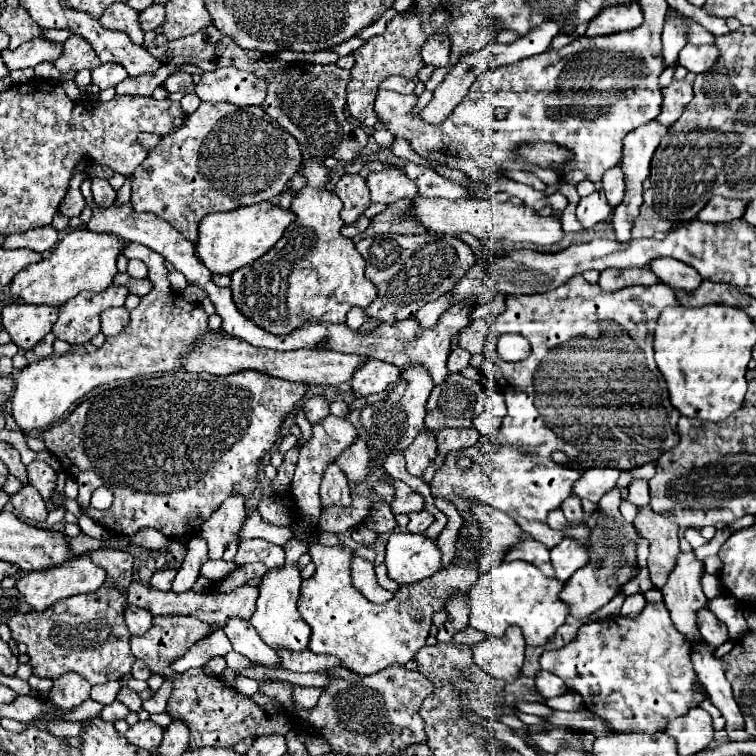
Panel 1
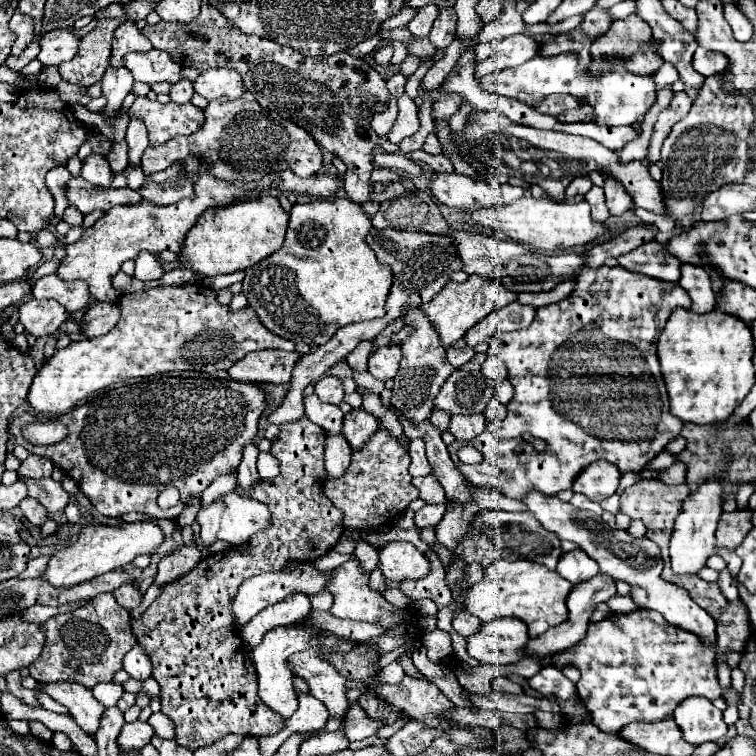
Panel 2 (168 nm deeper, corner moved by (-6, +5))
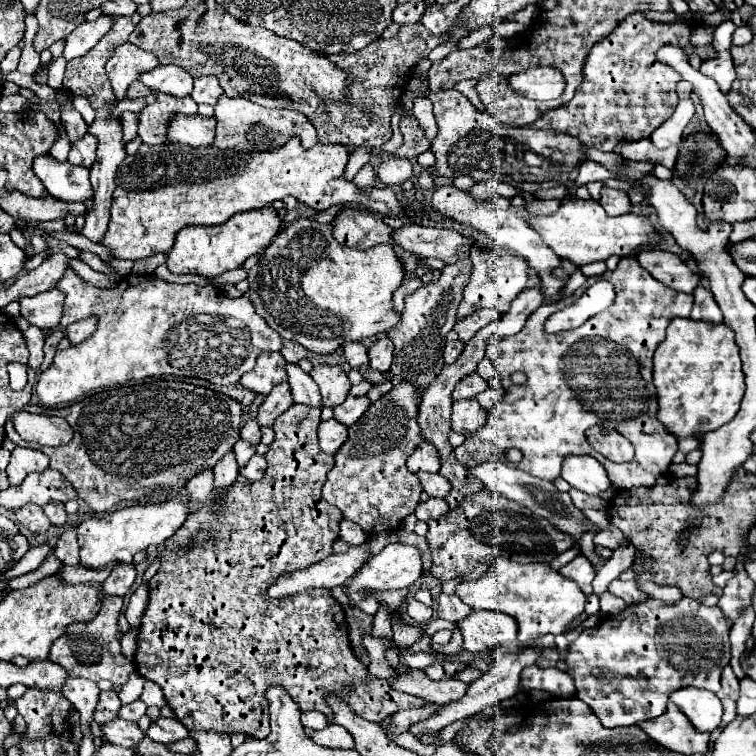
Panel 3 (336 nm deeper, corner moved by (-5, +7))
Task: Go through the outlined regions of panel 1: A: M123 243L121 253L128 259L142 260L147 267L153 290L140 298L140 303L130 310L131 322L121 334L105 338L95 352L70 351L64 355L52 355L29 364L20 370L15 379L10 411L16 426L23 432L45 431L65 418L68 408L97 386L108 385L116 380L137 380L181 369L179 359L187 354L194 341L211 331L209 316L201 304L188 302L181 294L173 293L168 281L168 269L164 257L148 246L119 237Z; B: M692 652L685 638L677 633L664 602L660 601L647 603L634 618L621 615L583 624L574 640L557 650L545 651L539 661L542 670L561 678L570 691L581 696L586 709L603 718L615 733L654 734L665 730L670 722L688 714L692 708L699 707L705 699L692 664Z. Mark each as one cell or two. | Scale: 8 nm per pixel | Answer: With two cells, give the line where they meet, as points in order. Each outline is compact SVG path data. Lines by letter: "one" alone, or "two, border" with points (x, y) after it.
A: one
B: one

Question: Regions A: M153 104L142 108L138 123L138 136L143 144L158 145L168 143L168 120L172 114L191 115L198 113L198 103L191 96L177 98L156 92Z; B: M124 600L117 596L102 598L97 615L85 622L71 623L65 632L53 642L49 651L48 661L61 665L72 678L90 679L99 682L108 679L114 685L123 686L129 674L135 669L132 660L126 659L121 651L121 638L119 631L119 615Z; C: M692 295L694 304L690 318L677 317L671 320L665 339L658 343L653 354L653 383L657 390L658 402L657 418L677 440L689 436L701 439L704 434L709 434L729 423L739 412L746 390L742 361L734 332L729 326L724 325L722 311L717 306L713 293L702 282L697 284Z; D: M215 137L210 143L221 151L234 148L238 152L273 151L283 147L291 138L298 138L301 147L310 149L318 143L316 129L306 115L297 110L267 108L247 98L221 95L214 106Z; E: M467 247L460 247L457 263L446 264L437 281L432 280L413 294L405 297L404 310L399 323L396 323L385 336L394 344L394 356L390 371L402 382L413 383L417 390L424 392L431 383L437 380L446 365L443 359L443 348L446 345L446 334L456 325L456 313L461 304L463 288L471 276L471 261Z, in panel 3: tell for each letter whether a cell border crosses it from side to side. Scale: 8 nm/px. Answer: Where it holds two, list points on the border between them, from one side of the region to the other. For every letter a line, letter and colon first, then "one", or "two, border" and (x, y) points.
A: one
B: one
C: two, border (689, 318), (706, 321), (722, 322)
D: one
E: one

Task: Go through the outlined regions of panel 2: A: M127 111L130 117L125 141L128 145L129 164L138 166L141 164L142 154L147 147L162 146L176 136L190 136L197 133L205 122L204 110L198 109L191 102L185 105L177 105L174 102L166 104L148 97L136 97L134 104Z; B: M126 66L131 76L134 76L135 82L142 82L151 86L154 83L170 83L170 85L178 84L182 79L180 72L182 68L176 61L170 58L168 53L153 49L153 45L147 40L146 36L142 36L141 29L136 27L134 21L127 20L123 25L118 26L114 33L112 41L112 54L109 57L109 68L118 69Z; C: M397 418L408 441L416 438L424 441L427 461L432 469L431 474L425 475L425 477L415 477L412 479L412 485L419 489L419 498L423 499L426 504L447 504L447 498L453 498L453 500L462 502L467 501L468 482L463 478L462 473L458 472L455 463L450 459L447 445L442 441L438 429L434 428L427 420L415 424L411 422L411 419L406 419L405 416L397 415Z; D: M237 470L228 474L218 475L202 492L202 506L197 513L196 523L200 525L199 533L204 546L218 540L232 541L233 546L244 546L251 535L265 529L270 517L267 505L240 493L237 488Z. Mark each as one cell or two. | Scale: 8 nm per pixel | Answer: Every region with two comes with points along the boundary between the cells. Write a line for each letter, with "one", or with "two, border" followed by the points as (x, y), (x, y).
A: two, border (130, 118), (134, 116), (143, 122), (147, 130), (149, 145)
B: two, border (152, 49), (128, 53), (123, 60), (125, 65)
C: two, border (431, 473), (440, 483), (446, 498)
D: two, border (237, 490), (232, 489), (225, 492), (201, 508)

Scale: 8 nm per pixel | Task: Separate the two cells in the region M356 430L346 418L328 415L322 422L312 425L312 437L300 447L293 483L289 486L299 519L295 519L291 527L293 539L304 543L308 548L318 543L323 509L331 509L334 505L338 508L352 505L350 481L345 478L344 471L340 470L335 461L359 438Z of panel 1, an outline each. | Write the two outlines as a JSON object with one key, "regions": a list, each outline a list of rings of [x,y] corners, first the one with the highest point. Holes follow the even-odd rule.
{"regions":[[[[328,415],[322,422],[312,425],[312,437],[300,447],[293,483],[289,486],[299,519],[295,519],[291,527],[294,533],[293,539],[304,543],[308,548],[318,543],[318,536],[321,533],[319,524],[323,509],[319,498],[319,490],[322,477],[324,477],[324,470],[359,438],[356,430],[346,418]]],[[[335,462],[327,466],[319,490],[322,509],[331,509],[334,505],[338,508],[351,506],[353,497],[349,483]]]]}

